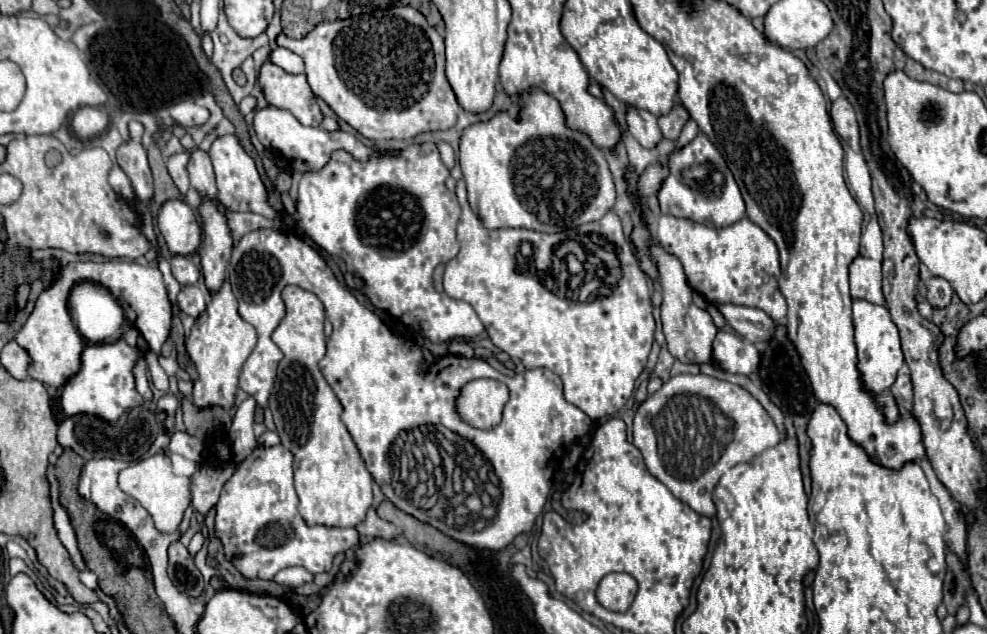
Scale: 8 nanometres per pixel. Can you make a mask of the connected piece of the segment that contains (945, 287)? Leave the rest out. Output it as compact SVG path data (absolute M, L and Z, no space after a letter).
M928 278L924 282L926 286L926 300L932 308L946 308L952 298L952 288L944 278Z

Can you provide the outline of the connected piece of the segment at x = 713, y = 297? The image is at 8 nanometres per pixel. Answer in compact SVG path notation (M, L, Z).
M660 216L652 236L658 246L680 260L688 284L708 302L754 306L768 316L786 316L786 300L778 288L778 248L772 238L748 218L726 228L716 228L676 216Z

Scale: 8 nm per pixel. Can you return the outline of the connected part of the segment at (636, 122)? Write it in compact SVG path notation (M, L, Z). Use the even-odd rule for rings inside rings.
M628 108L626 112L626 122L630 134L644 146L644 148L654 148L662 140L662 132L658 128L658 118L646 110L636 110Z

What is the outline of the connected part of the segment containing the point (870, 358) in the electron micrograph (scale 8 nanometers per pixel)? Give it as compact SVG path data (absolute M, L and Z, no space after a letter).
M854 300L854 328L856 328L854 332L856 332L856 348L858 348L858 368L862 372L866 390L876 394L876 400L886 414L886 420L894 422L898 418L898 408L890 392L890 386L894 384L896 374L904 364L898 328L894 326L890 312L886 308L870 304L866 300Z

